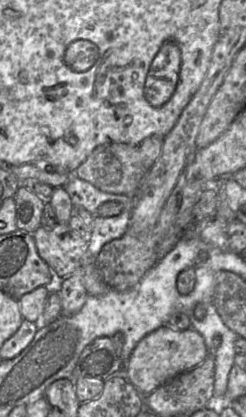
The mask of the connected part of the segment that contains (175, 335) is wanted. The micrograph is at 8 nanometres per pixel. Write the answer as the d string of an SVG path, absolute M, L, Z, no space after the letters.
M166 324L137 344L122 373L143 396L147 396L170 379L198 367L206 357L207 347L200 333L193 328L177 330Z

